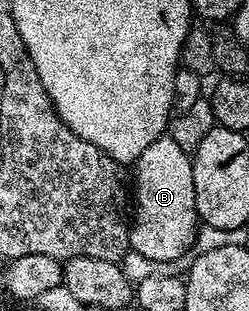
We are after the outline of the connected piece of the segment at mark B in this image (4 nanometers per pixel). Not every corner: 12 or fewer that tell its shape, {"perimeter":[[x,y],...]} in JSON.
{"perimeter":[[162,136],[134,163],[130,250],[175,262],[198,231],[189,151]]}

